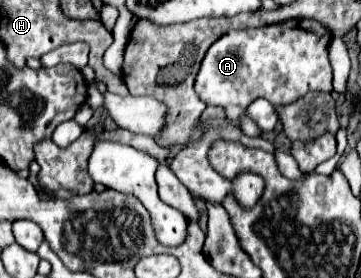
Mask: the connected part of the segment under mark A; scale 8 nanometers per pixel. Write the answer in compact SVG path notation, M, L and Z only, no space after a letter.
M283 21L259 29L229 31L209 47L195 79L195 91L207 105L221 107L247 107L259 97L265 97L271 105L289 105L309 91L331 93L331 37L333 33L315 21L309 21L309 27L297 21Z

